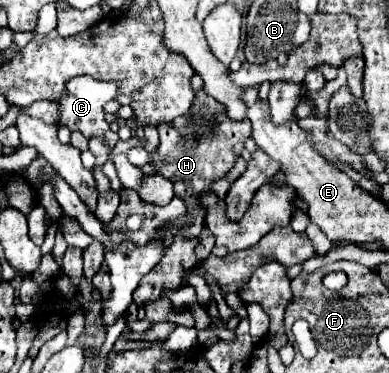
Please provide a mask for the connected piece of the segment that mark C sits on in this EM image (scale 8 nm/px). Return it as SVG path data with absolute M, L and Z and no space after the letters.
M88 75L70 79L70 83L66 83L66 93L58 101L58 113L60 113L58 127L68 127L70 131L80 131L88 139L96 137L96 135L104 135L110 129L110 125L106 121L104 105L110 99L114 99L116 95L118 95L116 83L98 81L98 79L92 79Z

